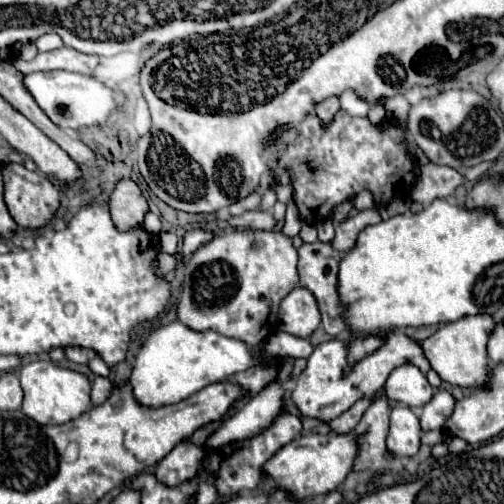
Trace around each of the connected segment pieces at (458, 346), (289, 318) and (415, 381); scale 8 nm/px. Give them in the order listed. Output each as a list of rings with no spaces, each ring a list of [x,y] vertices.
[[[477,315],[477,317],[463,317],[461,321],[441,325],[431,337],[419,341],[431,369],[437,375],[459,387],[479,387],[489,379],[489,361],[487,361],[487,339],[493,331],[495,323],[491,315]]]
[[[295,287],[281,301],[279,319],[283,331],[297,337],[309,337],[321,323],[321,313],[313,293],[309,293],[305,287]]]
[[[401,365],[387,377],[385,395],[407,407],[421,407],[433,397],[433,387],[415,365]]]

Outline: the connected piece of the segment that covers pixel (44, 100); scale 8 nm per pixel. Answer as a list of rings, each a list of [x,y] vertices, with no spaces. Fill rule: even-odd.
[[[45,71],[45,73],[31,73],[25,77],[25,87],[35,97],[37,105],[45,111],[45,115],[61,129],[83,129],[95,127],[105,123],[111,113],[117,109],[115,91],[101,81],[69,71]]]

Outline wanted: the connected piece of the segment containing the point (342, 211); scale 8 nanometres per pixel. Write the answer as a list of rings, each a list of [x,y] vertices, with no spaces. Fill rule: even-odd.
[[[354,199],[346,200],[338,205],[332,213],[332,219],[338,222],[344,222],[348,218],[348,214],[354,207]]]

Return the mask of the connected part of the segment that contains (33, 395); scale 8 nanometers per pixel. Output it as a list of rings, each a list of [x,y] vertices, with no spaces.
[[[33,361],[21,367],[19,371],[21,387],[25,391],[23,399],[23,413],[31,417],[33,421],[41,425],[63,425],[67,421],[77,419],[81,413],[89,409],[89,391],[91,383],[85,375],[71,371],[71,369],[61,369],[53,365],[51,361]]]

